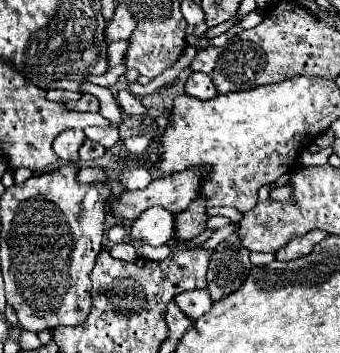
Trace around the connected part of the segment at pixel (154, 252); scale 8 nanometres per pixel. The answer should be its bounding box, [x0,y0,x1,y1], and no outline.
[135,245,169,261]

